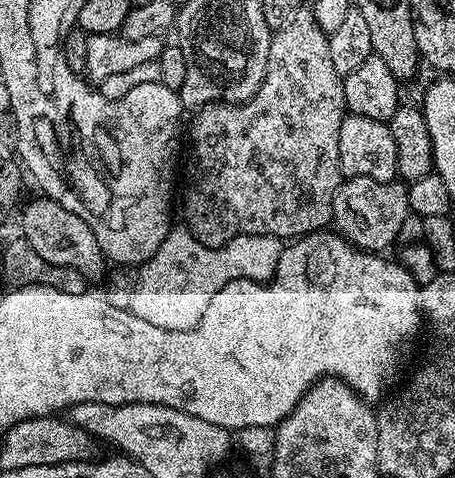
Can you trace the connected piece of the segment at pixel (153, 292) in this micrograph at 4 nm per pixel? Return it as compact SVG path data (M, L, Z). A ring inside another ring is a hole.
M173 227L156 254L139 270L138 276L144 282L144 301L134 291L136 305L132 309L140 309L140 305L144 309L188 309L188 325L192 329L206 315L206 307L210 307L210 299L219 289L238 279L271 281L280 262L281 248L281 238L270 235L246 235L219 247L209 247L195 240L187 228ZM156 277L168 277L164 289L160 289Z

